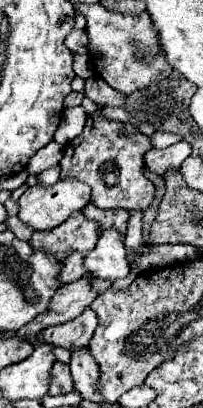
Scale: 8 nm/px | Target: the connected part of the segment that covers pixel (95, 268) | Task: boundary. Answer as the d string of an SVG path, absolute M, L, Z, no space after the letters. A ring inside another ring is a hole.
M115 228L103 230L97 246L87 254L85 266L87 272L103 280L125 278L129 274L125 236Z

